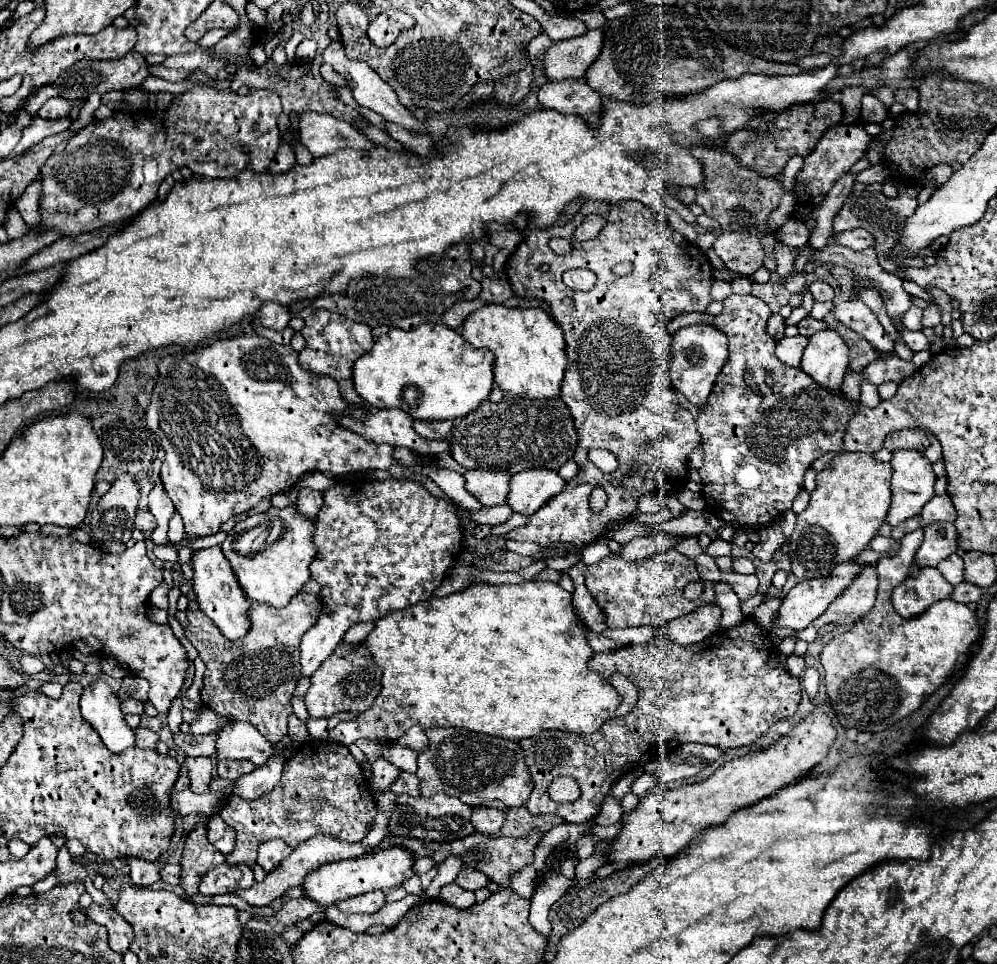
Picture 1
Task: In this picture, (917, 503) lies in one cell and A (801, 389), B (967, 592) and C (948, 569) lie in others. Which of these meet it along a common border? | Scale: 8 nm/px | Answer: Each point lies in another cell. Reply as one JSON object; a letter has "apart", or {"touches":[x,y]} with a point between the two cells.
{"A":"apart","B":"apart","C":"apart"}

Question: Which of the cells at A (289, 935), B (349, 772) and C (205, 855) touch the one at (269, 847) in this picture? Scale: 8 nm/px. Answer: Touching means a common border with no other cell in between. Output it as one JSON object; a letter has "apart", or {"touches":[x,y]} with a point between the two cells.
{"A":"apart","B":{"touches":[271,839]},"C":"apart"}

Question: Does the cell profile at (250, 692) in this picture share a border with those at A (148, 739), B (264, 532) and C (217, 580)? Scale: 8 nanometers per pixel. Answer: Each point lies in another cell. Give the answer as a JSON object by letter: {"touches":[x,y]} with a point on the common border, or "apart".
{"A":"apart","B":{"touches":[274,606]},"C":{"touches":[220,629]}}

